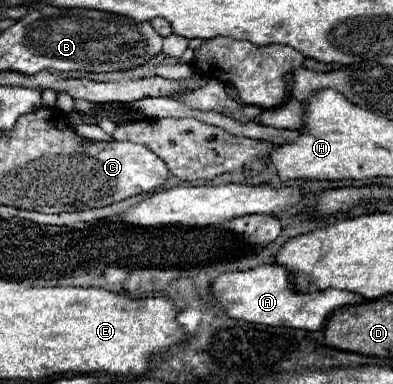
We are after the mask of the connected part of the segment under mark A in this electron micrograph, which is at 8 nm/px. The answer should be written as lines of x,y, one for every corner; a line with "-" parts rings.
261,265
249,271
231,271
223,273
213,283
213,295
217,299
217,305
221,305
227,311
227,317
243,319
249,323
261,323
261,325
283,325
293,329
305,329
305,331
317,331
323,329
329,315
337,309
365,303
367,299
341,289
325,289
315,293
301,293
293,287
293,275
281,265

